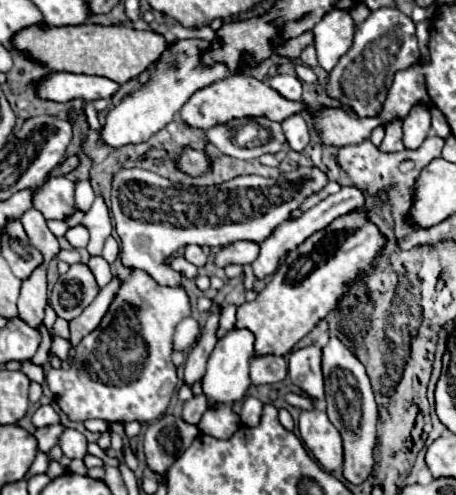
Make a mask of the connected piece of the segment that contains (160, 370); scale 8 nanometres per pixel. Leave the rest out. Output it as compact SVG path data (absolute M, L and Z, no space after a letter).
M132 268L130 278L120 284L100 326L90 332L76 348L72 366L48 370L46 382L52 394L58 398L60 410L76 422L84 422L88 418L102 418L106 422L120 424L134 420L138 420L140 424L148 424L162 418L178 382L176 366L172 364L172 338L178 322L186 316L190 316L190 300L184 286L162 286L148 272Z

